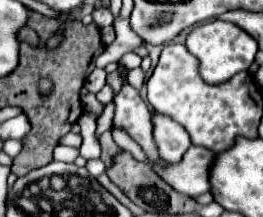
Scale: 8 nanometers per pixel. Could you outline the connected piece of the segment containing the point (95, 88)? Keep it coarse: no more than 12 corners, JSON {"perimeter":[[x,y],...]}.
{"perimeter":[[94,68],[86,88],[98,94],[106,84],[106,70]]}

